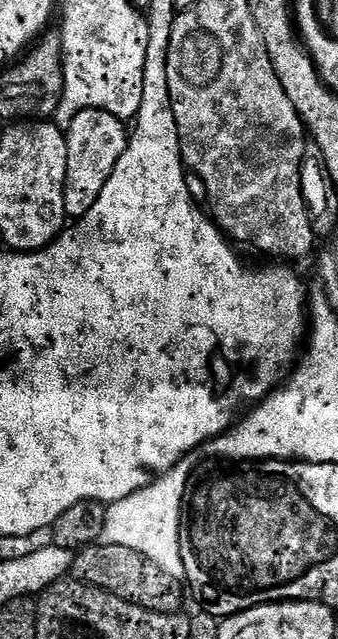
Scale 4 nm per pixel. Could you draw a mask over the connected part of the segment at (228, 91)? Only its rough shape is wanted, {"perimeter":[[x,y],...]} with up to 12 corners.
{"perimeter":[[268,52],[168,78],[214,225],[275,259],[316,241],[308,135]]}

